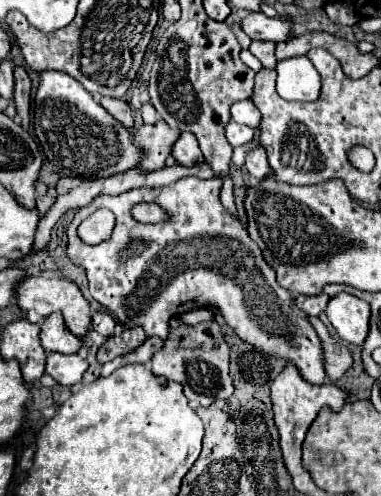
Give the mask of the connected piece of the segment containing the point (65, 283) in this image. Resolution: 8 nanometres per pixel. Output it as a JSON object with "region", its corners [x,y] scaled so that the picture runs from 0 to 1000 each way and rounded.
{"region":[[[76,556],[60,565],[45,581],[45,617],[71,629],[71,625],[97,625],[102,637],[129,637],[134,629],[165,629],[176,661],[218,681],[239,665],[239,637],[234,637],[234,609],[218,601],[213,585],[202,581],[197,569],[181,565],[155,565],[155,560],[123,560],[123,556]]]}

